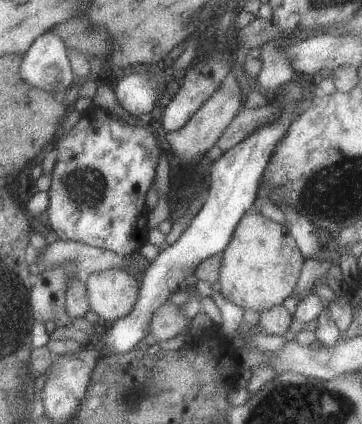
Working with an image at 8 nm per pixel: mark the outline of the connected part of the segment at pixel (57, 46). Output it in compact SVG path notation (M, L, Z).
M51 29L41 33L22 55L18 74L31 86L60 96L74 74L62 38Z

